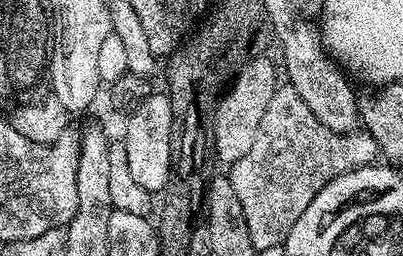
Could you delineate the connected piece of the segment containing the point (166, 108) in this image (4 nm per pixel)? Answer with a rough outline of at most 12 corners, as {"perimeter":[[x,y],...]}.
{"perimeter":[[152,94],[128,113],[123,143],[135,182],[166,191],[175,104]]}

